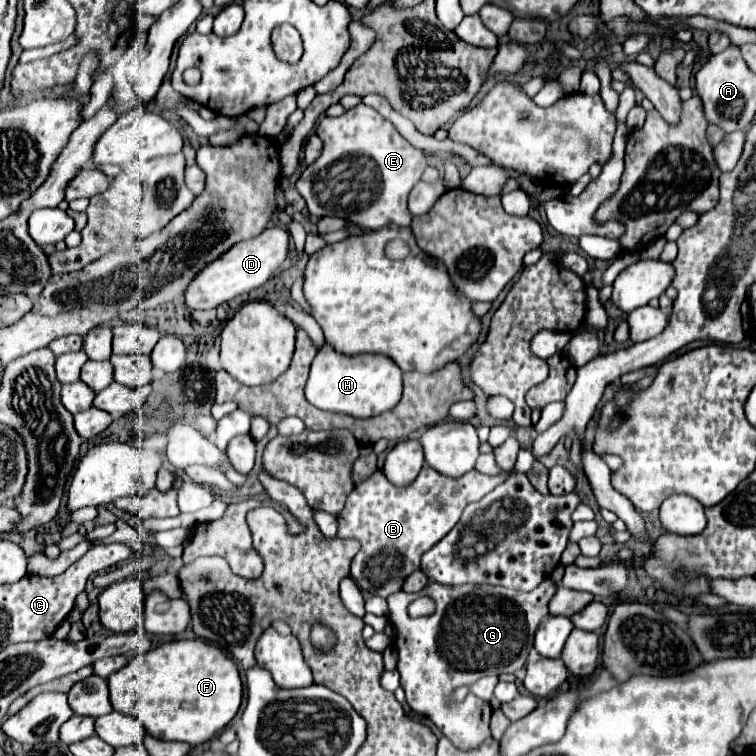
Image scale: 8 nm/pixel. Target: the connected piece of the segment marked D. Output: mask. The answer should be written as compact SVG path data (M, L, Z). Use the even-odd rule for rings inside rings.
M278 226L266 228L262 234L234 244L230 250L226 250L226 254L222 254L222 258L210 262L210 266L204 266L194 276L194 282L190 282L190 286L186 288L184 304L190 310L212 310L222 302L228 302L240 294L248 294L250 290L262 286L280 268L286 256L288 256L288 232Z

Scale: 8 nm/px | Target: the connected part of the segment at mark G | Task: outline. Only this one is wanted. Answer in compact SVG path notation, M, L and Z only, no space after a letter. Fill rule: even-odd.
M546 578L532 592L516 592L502 586L486 584L462 584L444 586L430 582L426 590L418 594L390 594L388 620L396 626L394 646L400 654L398 672L406 692L408 706L428 716L440 732L452 740L460 750L480 746L488 736L490 706L486 704L486 728L482 722L484 702L476 696L468 696L460 704L450 704L448 696L458 686L468 686L484 674L512 674L526 664L528 652L534 644L534 632L542 618L548 614L548 602L556 592L556 584ZM420 596L430 596L436 602L432 616L410 618L408 604Z

